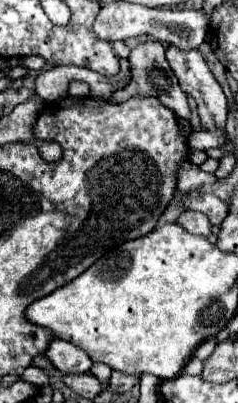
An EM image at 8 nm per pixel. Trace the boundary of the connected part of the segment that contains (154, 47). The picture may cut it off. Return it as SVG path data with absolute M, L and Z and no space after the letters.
M145 41L145 43L139 43L131 55L129 55L129 63L131 63L131 71L133 71L133 79L129 85L125 85L123 89L115 91L109 101L113 103L121 103L121 101L127 101L129 97L133 95L149 95L149 97L157 97L165 107L169 107L171 111L175 111L177 117L181 119L189 119L189 105L187 105L187 95L181 91L179 83L177 83L177 77L175 73L171 71L167 59L165 59L165 47L163 43L159 41Z

